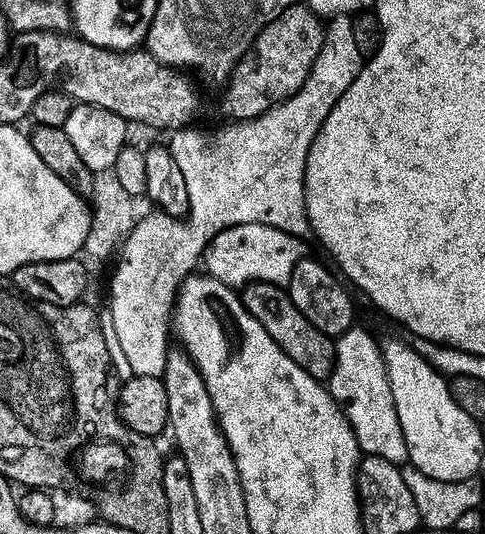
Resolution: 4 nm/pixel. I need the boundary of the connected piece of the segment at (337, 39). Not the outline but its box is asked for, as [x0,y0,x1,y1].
[110,17,366,378]

